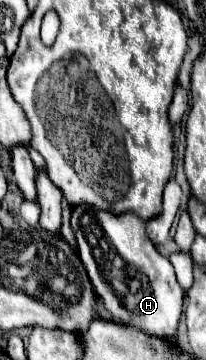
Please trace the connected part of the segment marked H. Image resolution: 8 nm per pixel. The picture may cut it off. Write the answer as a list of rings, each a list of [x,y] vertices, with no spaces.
[[[78,205],[72,209],[72,229],[96,297],[112,317],[122,321],[122,325],[142,329],[146,335],[174,343],[182,315],[184,289],[176,281],[170,261],[162,257],[148,239],[144,221],[134,213],[114,215],[90,205]]]

